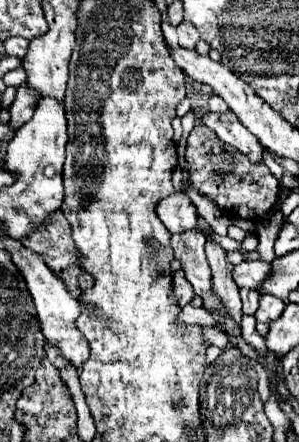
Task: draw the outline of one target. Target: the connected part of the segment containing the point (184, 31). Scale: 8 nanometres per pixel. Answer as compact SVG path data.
M182 22L178 28L178 38L180 38L180 46L186 46L188 50L194 50L198 40L200 40L200 34L194 30L194 26L190 26L190 22Z

